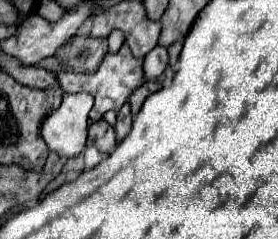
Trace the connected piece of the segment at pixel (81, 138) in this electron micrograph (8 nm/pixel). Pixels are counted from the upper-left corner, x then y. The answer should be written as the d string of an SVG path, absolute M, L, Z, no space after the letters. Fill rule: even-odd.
M89 93L65 95L59 109L43 121L41 135L47 147L65 159L79 155L87 141L91 107L93 97Z

